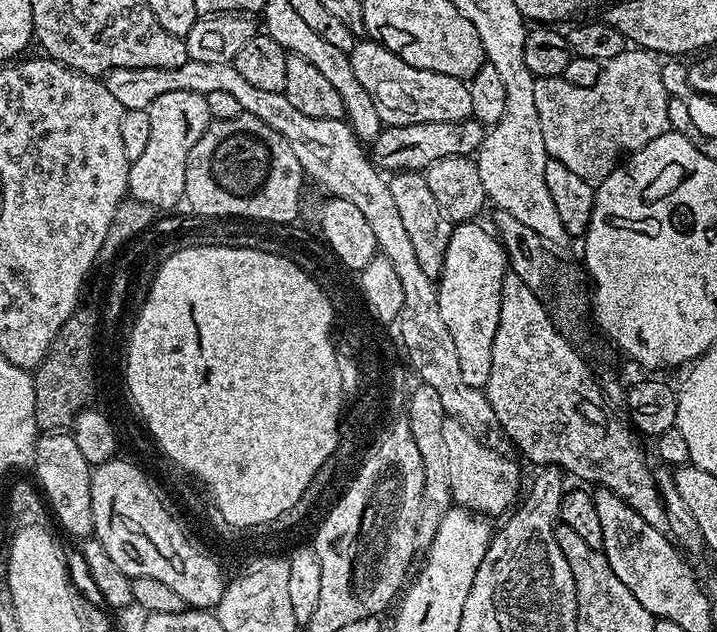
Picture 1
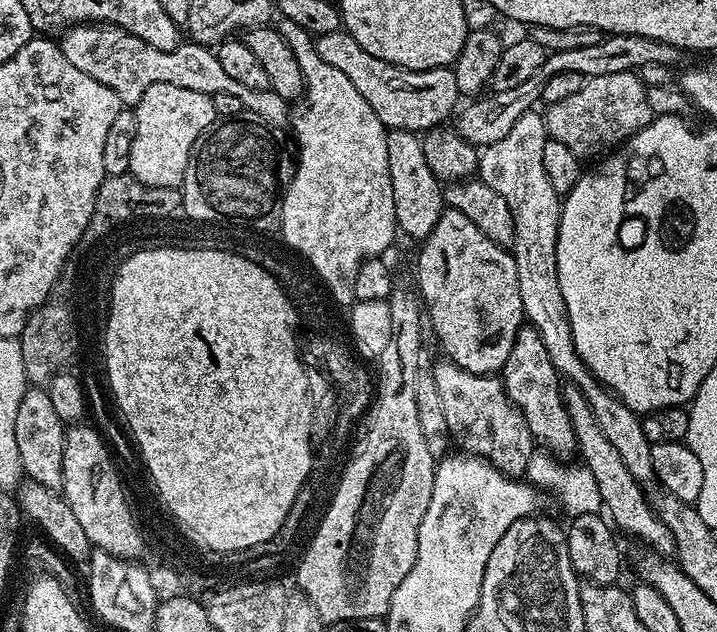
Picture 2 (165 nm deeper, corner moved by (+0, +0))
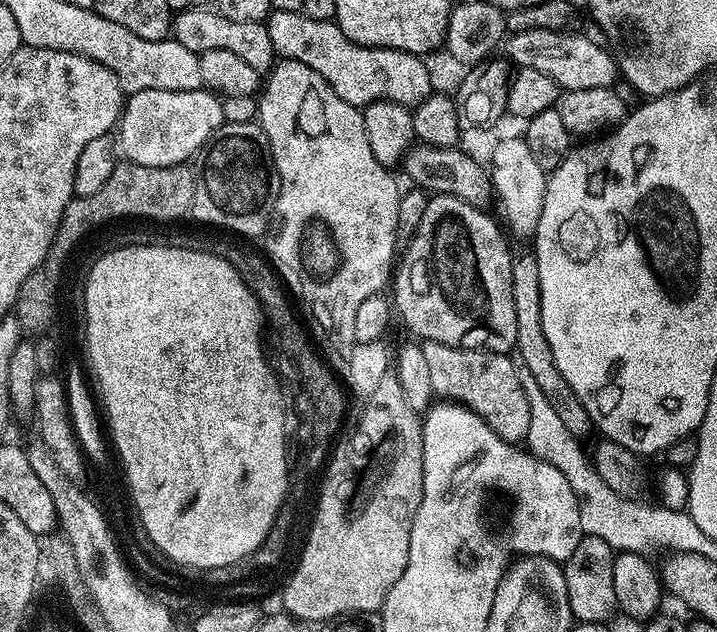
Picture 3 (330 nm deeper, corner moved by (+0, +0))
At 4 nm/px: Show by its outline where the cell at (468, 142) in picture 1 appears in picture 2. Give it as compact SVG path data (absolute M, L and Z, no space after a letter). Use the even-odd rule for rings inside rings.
M558 51L549 53L540 67L536 69L530 78L526 78L519 86L514 86L509 90L493 91L489 96L479 97L478 99L469 101L464 110L463 108L457 115L458 122L455 121L454 127L456 131L462 134L462 138L466 138L471 145L477 148L485 148L498 142L501 138L506 138L507 132L510 131L514 123L522 116L522 114L531 111L541 99L542 86L546 84L556 74L574 73L576 68L568 68L568 53L566 51Z

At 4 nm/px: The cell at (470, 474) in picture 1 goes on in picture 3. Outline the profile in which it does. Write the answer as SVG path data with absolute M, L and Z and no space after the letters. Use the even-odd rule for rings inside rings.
M429 340L423 341L420 349L423 357L426 358L430 386L437 397L462 404L474 414L478 414L478 418L482 418L486 422L486 426L490 426L490 430L494 430L494 434L498 434L498 438L515 445L519 445L523 441L526 429L530 426L530 406L526 402L522 382L518 382L517 361L511 355L503 352L486 352L482 348L455 348Z

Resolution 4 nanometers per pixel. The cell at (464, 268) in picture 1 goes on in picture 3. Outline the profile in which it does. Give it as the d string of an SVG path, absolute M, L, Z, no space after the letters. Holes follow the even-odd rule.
M433 195L429 199L426 214L422 214L404 257L399 257L394 268L395 311L421 341L505 354L515 349L514 252L508 249L505 229L488 214L453 196Z

